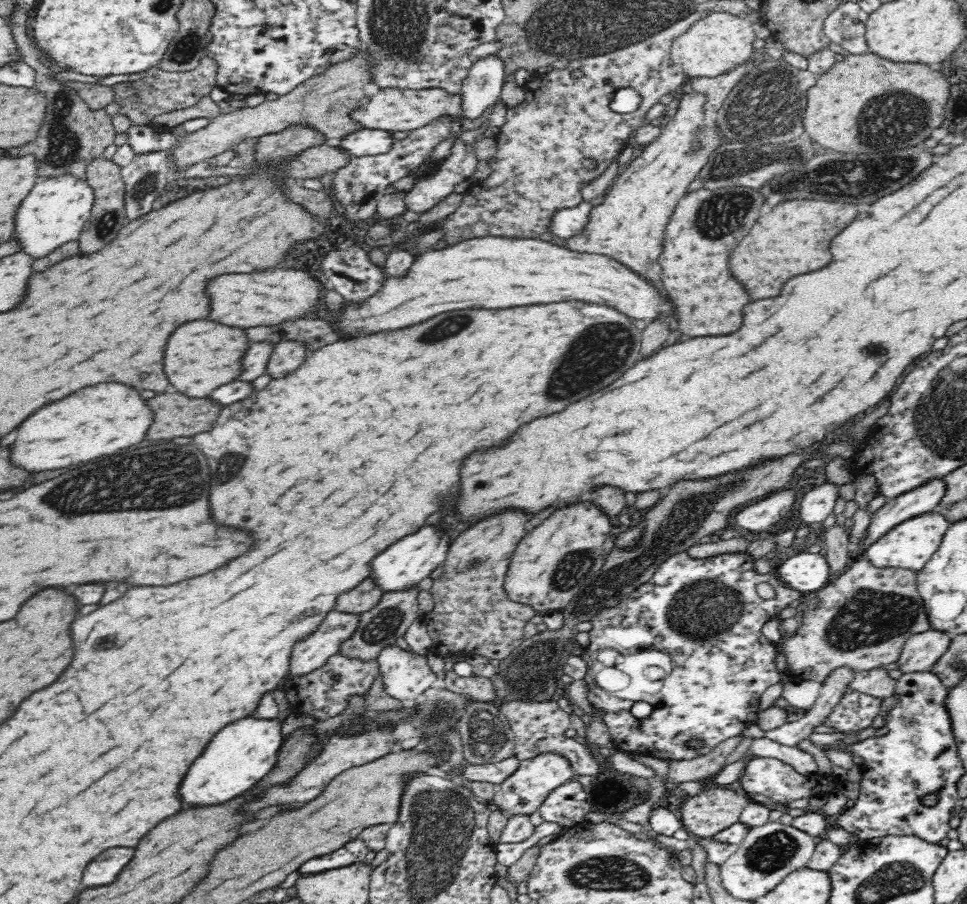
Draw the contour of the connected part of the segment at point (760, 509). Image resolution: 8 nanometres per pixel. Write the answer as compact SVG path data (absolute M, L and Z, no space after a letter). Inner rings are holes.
M778 490L761 501L743 508L733 518L732 527L765 535L774 523L782 520L796 504L796 490Z

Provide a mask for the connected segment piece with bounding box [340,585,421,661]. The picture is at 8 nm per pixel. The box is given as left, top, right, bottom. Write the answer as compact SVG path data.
M420 586L401 588L400 591L386 591L380 603L368 612L360 613L360 622L356 632L342 644L340 651L348 657L358 657L364 661L376 659L379 652L387 644L395 643L398 636L405 634L406 629L419 618L418 616L418 593Z

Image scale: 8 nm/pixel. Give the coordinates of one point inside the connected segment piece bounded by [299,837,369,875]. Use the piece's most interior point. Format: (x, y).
(354, 851)

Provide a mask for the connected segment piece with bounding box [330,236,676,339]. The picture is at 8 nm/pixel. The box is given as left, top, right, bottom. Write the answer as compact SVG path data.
M474 238L462 244L454 244L446 250L428 251L414 260L408 274L403 278L388 278L382 288L360 304L349 304L337 323L330 322L336 329L342 329L346 339L349 336L372 334L380 330L396 330L404 326L418 324L428 320L440 312L462 310L462 308L512 308L512 306L528 306L528 304L552 304L558 300L582 300L586 304L603 304L624 314L632 320L656 322L660 318L676 318L674 302L662 294L650 280L642 278L630 267L618 260L601 254L576 252L542 239L524 238Z

